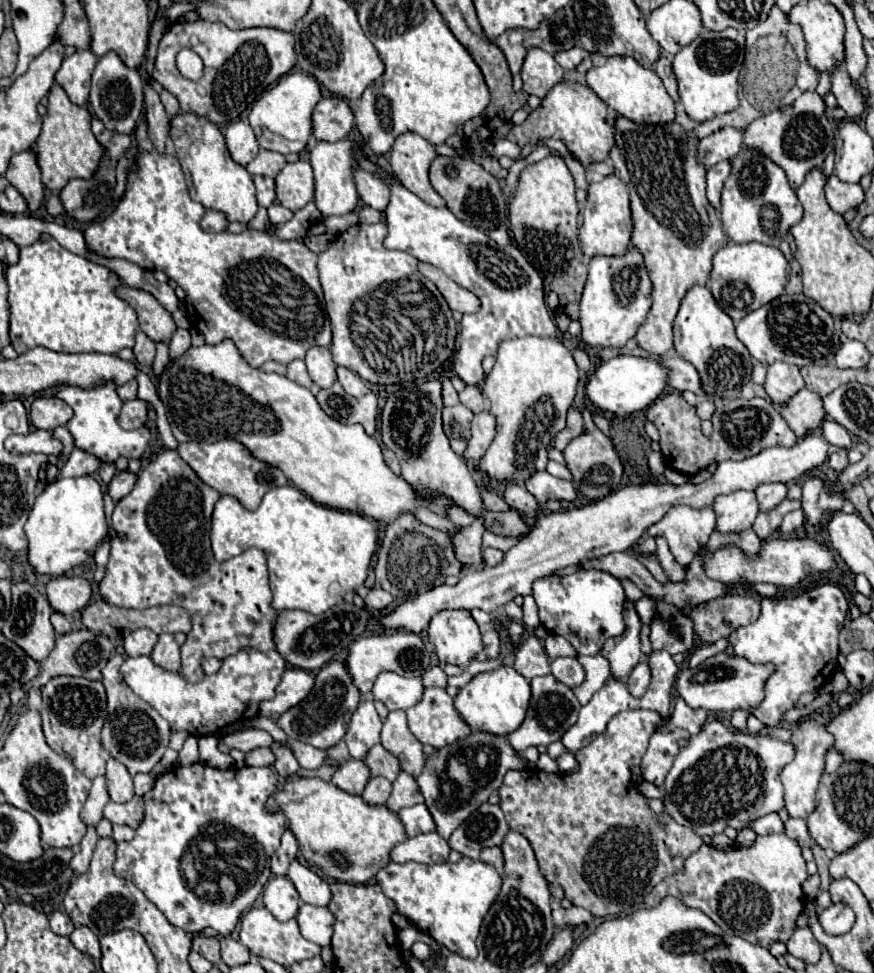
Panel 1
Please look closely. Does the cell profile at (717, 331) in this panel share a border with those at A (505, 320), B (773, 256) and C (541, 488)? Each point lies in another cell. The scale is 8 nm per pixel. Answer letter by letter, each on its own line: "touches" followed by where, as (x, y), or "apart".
A: apart
B: touches (720, 304)
C: apart

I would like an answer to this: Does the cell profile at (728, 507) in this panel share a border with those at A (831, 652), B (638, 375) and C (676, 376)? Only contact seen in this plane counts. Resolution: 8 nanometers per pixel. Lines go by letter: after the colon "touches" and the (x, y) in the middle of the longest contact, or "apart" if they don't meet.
A: apart
B: apart
C: apart

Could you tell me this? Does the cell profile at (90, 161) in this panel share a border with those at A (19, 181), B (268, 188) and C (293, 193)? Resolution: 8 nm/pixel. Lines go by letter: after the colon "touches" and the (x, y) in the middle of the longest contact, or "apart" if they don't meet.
A: touches (40, 170)
B: apart
C: apart

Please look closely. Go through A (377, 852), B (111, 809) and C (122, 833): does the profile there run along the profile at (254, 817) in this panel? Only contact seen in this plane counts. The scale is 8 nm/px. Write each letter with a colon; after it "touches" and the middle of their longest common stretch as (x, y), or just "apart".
A: touches (278, 808)
B: touches (143, 812)
C: touches (129, 839)

